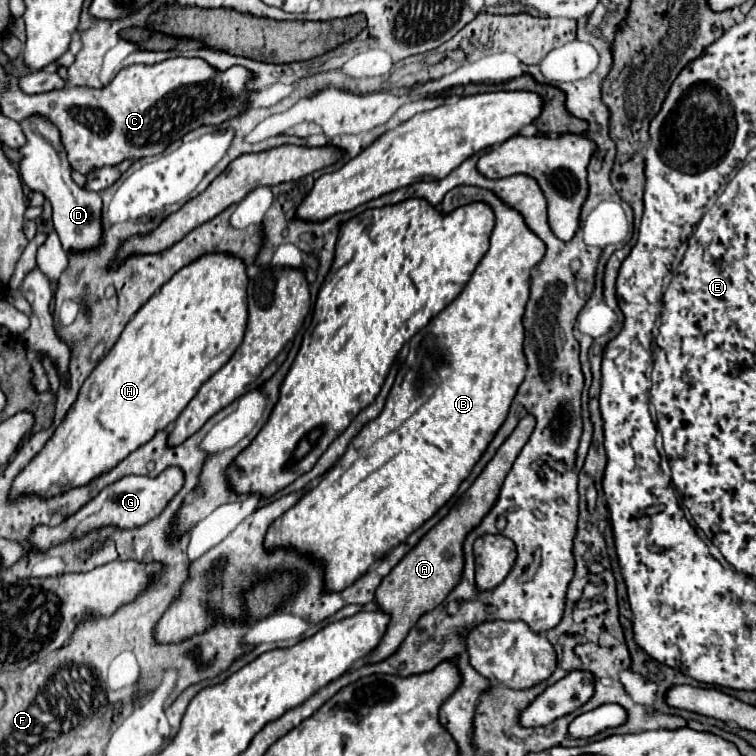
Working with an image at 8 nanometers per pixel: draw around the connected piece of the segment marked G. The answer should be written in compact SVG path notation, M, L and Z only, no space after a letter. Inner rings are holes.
M173 466L163 470L157 478L125 476L119 482L107 486L97 498L87 502L77 514L73 514L71 518L67 518L59 526L37 526L29 540L31 540L33 548L43 552L53 544L61 544L69 538L81 538L89 530L95 530L95 528L101 528L101 526L109 526L109 524L119 526L119 528L143 526L149 520L153 520L155 516L161 514L161 510L169 504L169 500L179 492L181 486L183 486L183 472L179 468L173 468Z

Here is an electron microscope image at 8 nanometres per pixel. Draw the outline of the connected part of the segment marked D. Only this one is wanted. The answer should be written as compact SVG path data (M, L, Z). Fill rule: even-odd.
M29 116L21 120L21 130L25 134L25 144L17 148L21 154L19 172L21 180L31 188L41 192L53 204L53 226L61 238L63 250L89 250L101 244L101 196L97 192L85 192L71 178L71 164L67 160L67 150L63 148L59 130L45 116Z

